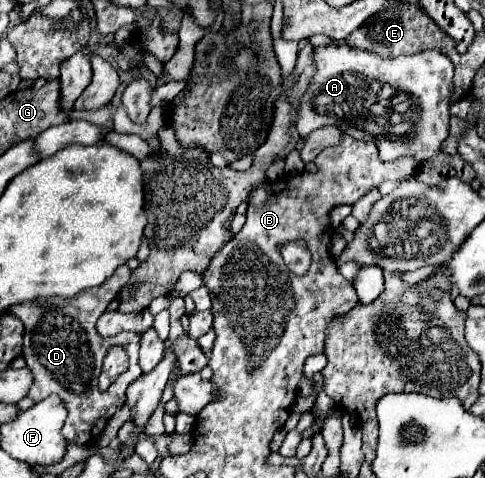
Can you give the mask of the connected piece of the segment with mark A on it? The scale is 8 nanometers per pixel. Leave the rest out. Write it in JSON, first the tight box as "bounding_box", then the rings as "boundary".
{"bounding_box":[297,45,453,165],"boundary":[[[327,45],[315,47],[313,61],[317,65],[317,73],[313,75],[307,93],[299,101],[297,131],[301,137],[325,125],[337,125],[343,133],[357,141],[373,139],[381,161],[411,157],[417,165],[423,165],[441,153],[441,145],[449,135],[449,109],[453,97],[453,63],[447,55],[439,51],[423,51],[409,57],[385,59],[377,53],[347,45]]]}

